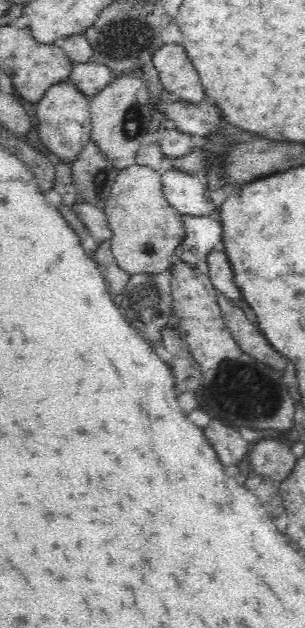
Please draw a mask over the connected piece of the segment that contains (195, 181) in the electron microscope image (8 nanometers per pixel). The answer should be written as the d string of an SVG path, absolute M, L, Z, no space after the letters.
M165 165L161 170L161 190L167 202L182 215L218 214L217 206L211 202L206 183L200 175Z

